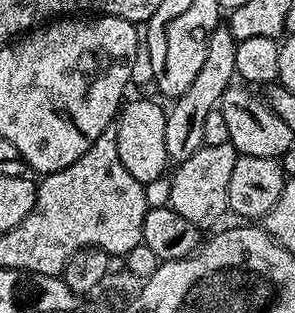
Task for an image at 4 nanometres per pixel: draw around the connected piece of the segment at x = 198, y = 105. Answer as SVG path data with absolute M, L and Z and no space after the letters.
M219 27L209 36L207 43L207 59L203 59L203 67L199 67L199 75L191 82L191 87L183 91L183 95L168 106L165 114L167 123L167 155L170 162L180 163L191 159L195 151L205 144L203 139L203 123L212 109L218 108L221 97L230 89L235 81L235 47L238 41L233 38L227 27Z

